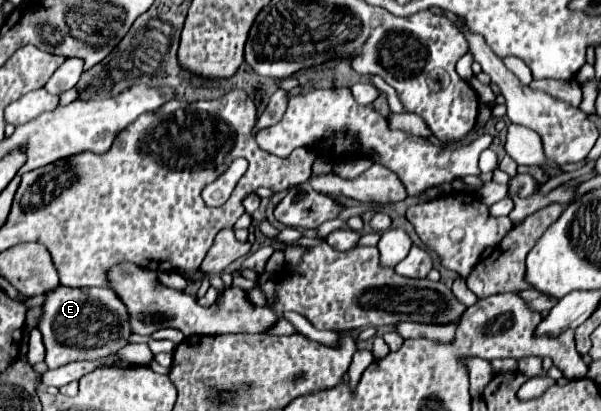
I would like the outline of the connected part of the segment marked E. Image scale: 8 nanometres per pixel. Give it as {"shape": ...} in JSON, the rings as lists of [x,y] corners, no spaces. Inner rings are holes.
{"shape":[[[59,285],[45,295],[43,315],[39,321],[39,331],[47,349],[45,363],[49,365],[49,369],[55,369],[69,361],[97,359],[117,353],[121,347],[127,345],[127,339],[131,335],[127,321],[127,309],[111,289],[71,289]]]}

